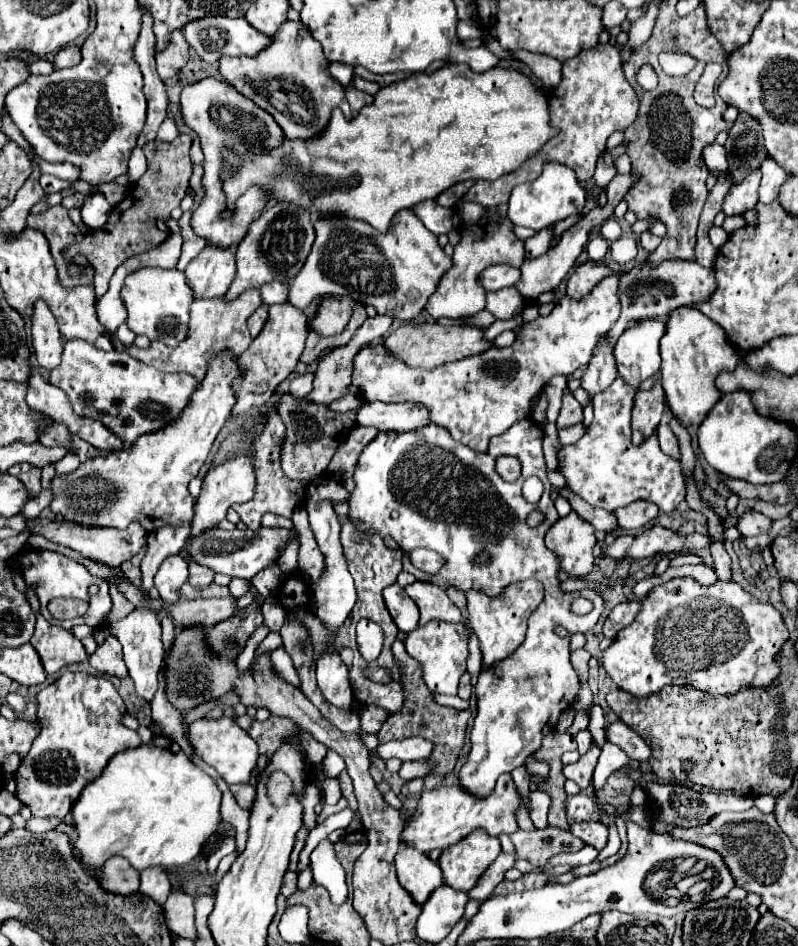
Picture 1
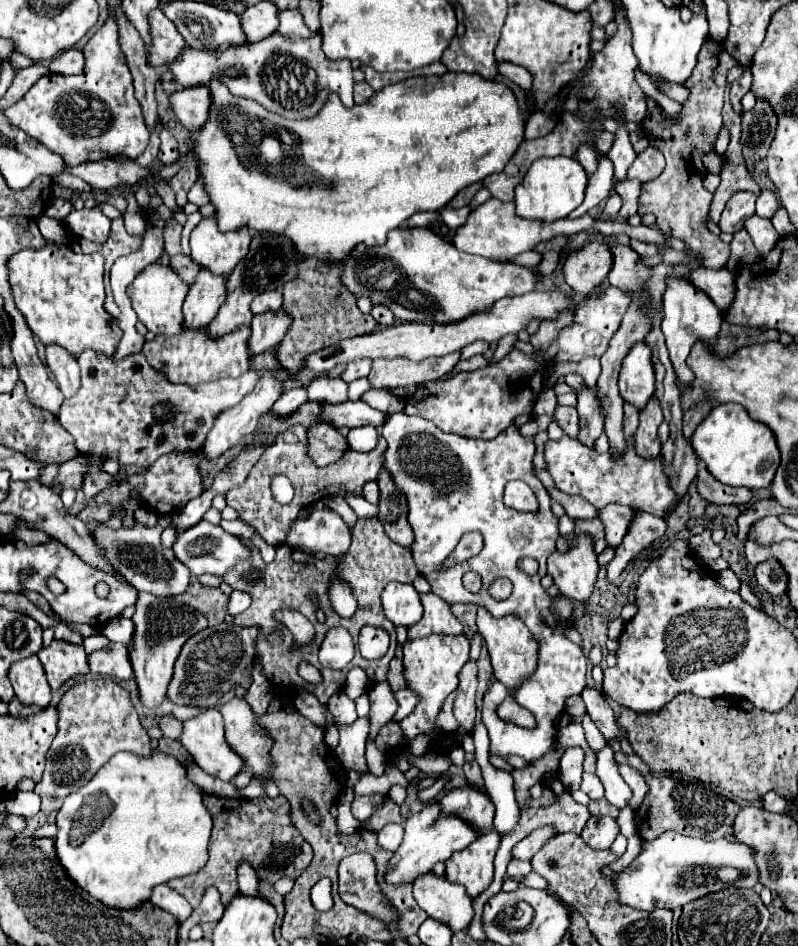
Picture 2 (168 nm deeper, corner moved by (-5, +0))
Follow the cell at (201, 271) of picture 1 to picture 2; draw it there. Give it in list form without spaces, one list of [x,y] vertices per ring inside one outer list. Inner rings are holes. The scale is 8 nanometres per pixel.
[[[207,269],[199,271],[199,281],[189,287],[189,295],[183,303],[183,329],[205,329],[227,297],[225,279],[211,277]]]

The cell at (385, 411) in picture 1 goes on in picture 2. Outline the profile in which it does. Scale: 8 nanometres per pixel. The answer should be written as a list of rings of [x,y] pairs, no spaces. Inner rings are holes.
[[[345,401],[345,403],[321,403],[319,411],[319,423],[327,423],[335,429],[341,427],[361,427],[361,425],[375,425],[381,427],[385,421],[385,413],[379,413],[377,409],[369,407],[363,401]]]

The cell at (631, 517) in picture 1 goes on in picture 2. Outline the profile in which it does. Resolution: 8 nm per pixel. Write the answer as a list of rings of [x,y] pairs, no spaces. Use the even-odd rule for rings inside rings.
[[[607,505],[599,511],[599,519],[605,527],[605,541],[607,547],[617,547],[623,539],[623,533],[627,533],[627,521],[631,521],[631,513],[635,513],[631,507],[623,505]]]

